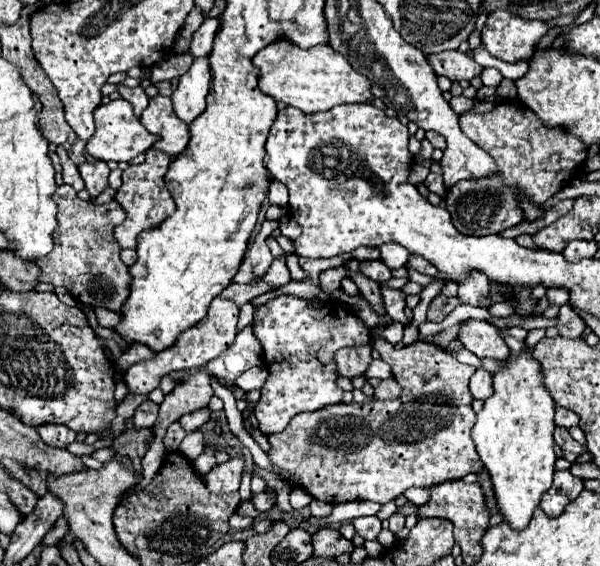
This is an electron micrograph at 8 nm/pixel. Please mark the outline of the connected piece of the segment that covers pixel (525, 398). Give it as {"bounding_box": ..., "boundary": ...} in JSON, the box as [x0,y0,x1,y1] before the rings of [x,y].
{"bounding_box":[472,348,554,530],"boundary":[[[526,348],[520,356],[508,358],[508,368],[494,374],[494,394],[484,402],[482,412],[478,414],[476,426],[472,428],[472,440],[476,444],[476,452],[490,474],[494,498],[498,504],[498,512],[506,524],[514,530],[524,530],[534,516],[534,510],[540,508],[542,494],[550,488],[554,474],[554,400],[542,384],[540,364],[532,360],[532,350]]]}

